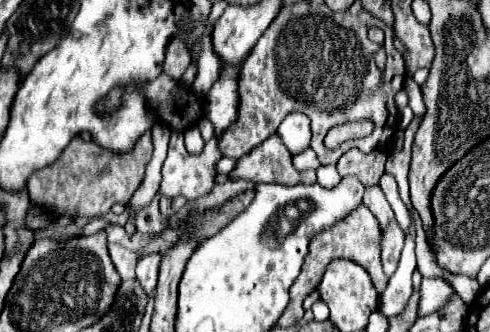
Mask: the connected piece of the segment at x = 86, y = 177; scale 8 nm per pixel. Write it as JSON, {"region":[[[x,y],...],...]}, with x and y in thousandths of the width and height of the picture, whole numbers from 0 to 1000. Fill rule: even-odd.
{"region":[[[308,398],[292,404],[292,416],[276,434],[267,464],[239,470],[194,428],[173,428],[161,410],[145,422],[145,434],[129,452],[129,470],[100,506],[84,506],[67,518],[55,542],[59,596],[80,620],[96,620],[112,639],[157,639],[157,651],[202,657],[214,651],[231,614],[259,620],[271,578],[288,560],[296,530],[296,500],[304,494],[312,464]]]}

